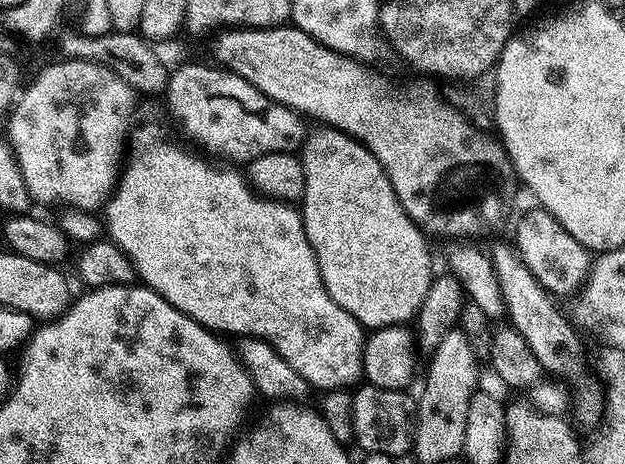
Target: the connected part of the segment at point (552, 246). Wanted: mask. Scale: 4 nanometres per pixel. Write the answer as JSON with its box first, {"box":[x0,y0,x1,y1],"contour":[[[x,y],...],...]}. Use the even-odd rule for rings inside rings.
{"box":[515,206,591,294],"contour":[[[533,206],[530,212],[522,214],[521,221],[517,224],[515,251],[527,270],[531,270],[538,284],[550,294],[574,293],[584,283],[591,267],[589,249],[575,242],[575,238],[571,238],[571,234],[567,234],[567,230],[559,226],[554,216],[540,206]]]}

